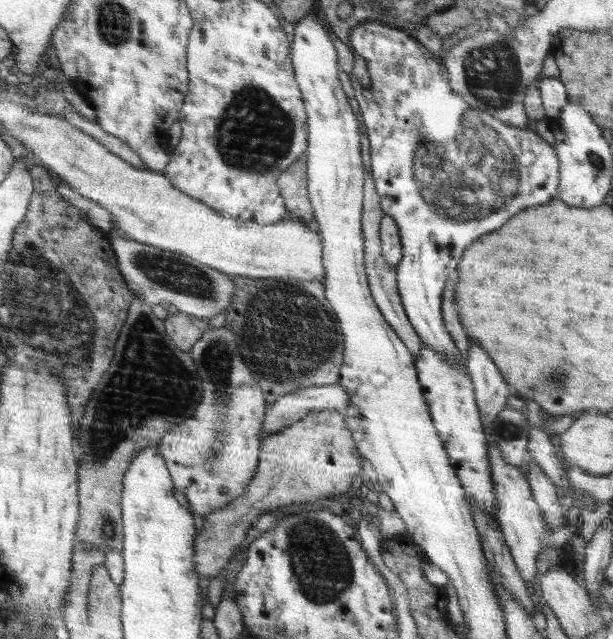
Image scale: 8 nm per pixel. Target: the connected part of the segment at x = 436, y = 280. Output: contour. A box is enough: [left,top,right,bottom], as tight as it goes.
[349,21,561,364]

